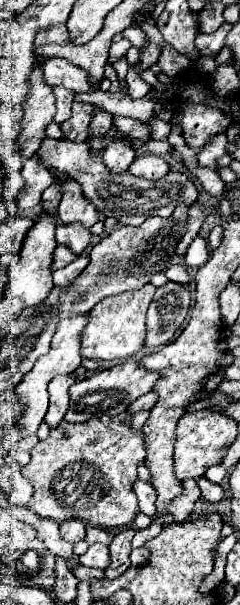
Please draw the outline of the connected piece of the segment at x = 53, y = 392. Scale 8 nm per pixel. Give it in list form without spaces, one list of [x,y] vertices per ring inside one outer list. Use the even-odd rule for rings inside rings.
[[[65,375],[65,377],[55,377],[49,383],[49,411],[45,415],[45,423],[49,425],[49,429],[59,427],[59,423],[63,421],[63,415],[67,413],[69,407],[69,387],[75,383],[73,375]]]

